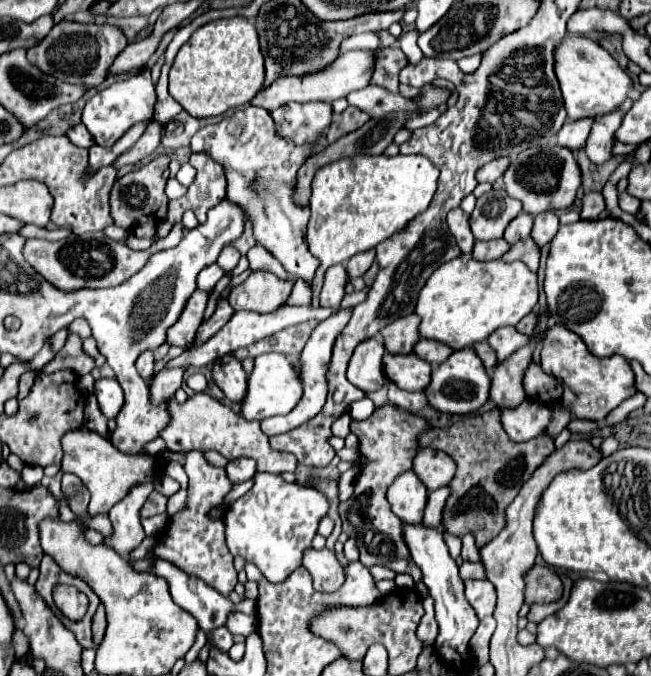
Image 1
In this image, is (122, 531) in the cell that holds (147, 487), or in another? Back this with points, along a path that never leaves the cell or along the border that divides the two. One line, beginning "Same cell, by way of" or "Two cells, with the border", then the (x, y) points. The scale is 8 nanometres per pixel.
Same cell, by way of (122, 530)

